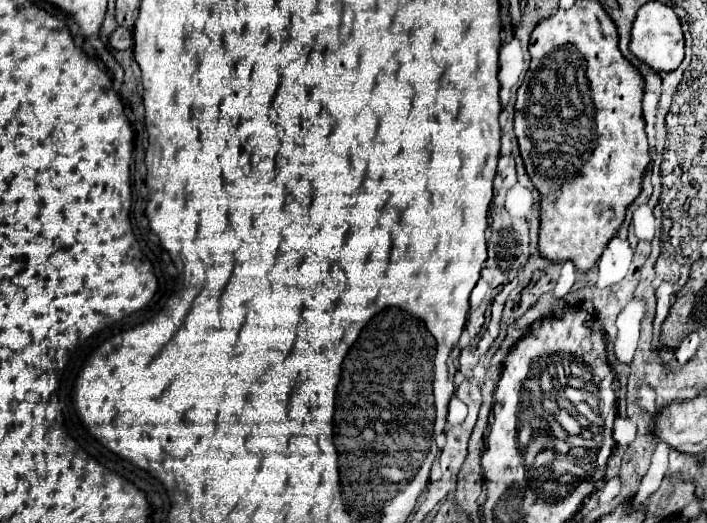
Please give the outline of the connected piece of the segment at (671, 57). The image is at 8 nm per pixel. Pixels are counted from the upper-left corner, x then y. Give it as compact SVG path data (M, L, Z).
M657 1L655 3L645 3L639 9L637 19L633 23L629 49L639 61L649 65L655 73L675 71L683 61L683 31L681 31L681 21L675 15L673 7L657 3Z

